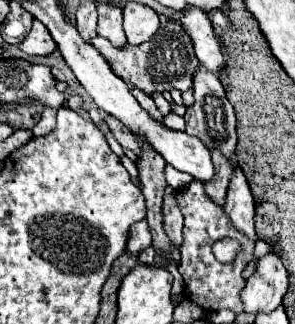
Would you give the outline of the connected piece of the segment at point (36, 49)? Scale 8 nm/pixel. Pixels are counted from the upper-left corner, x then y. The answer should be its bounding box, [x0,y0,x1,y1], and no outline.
[19,20,53,56]

